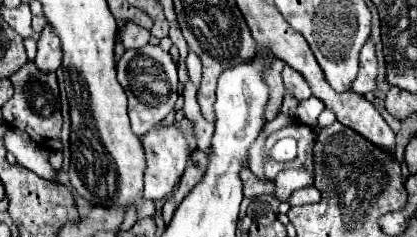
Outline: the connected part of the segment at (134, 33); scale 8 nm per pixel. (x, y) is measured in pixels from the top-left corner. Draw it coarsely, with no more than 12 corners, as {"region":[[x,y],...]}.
{"region":[[125,25],[121,41],[125,49],[141,49],[151,33],[139,25]]}

